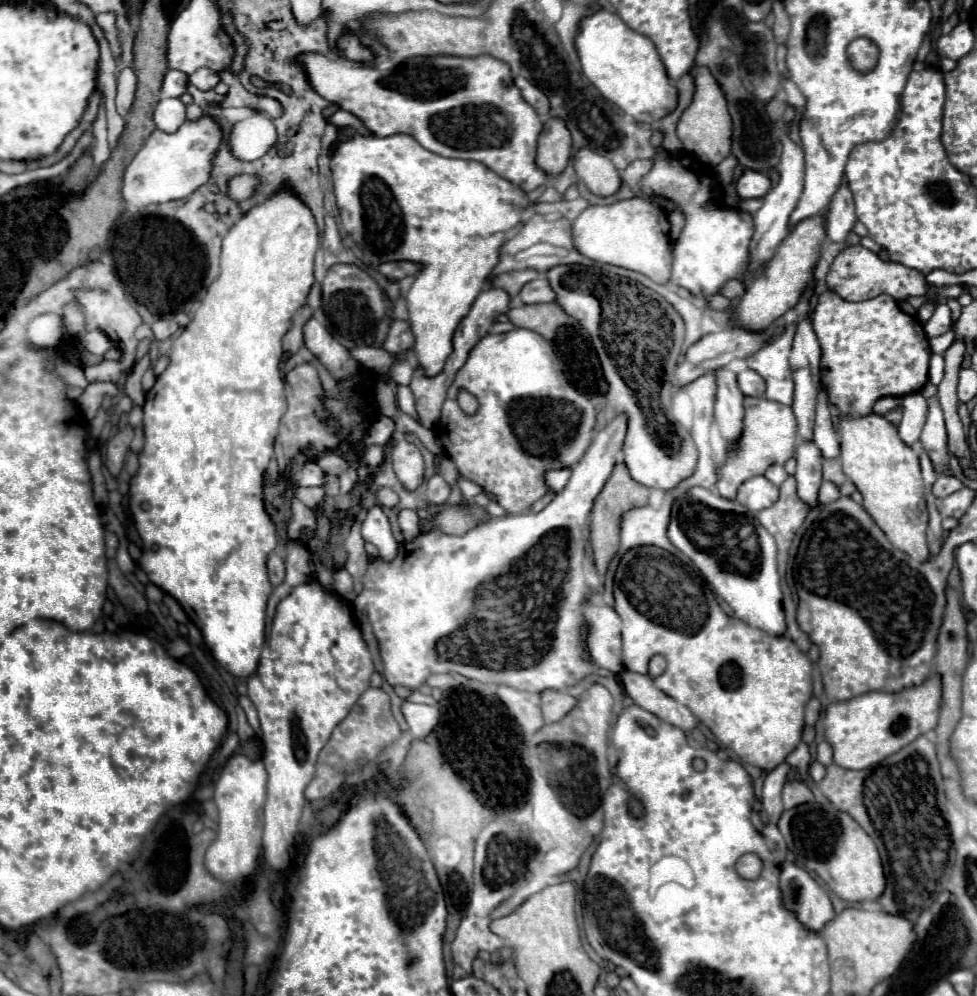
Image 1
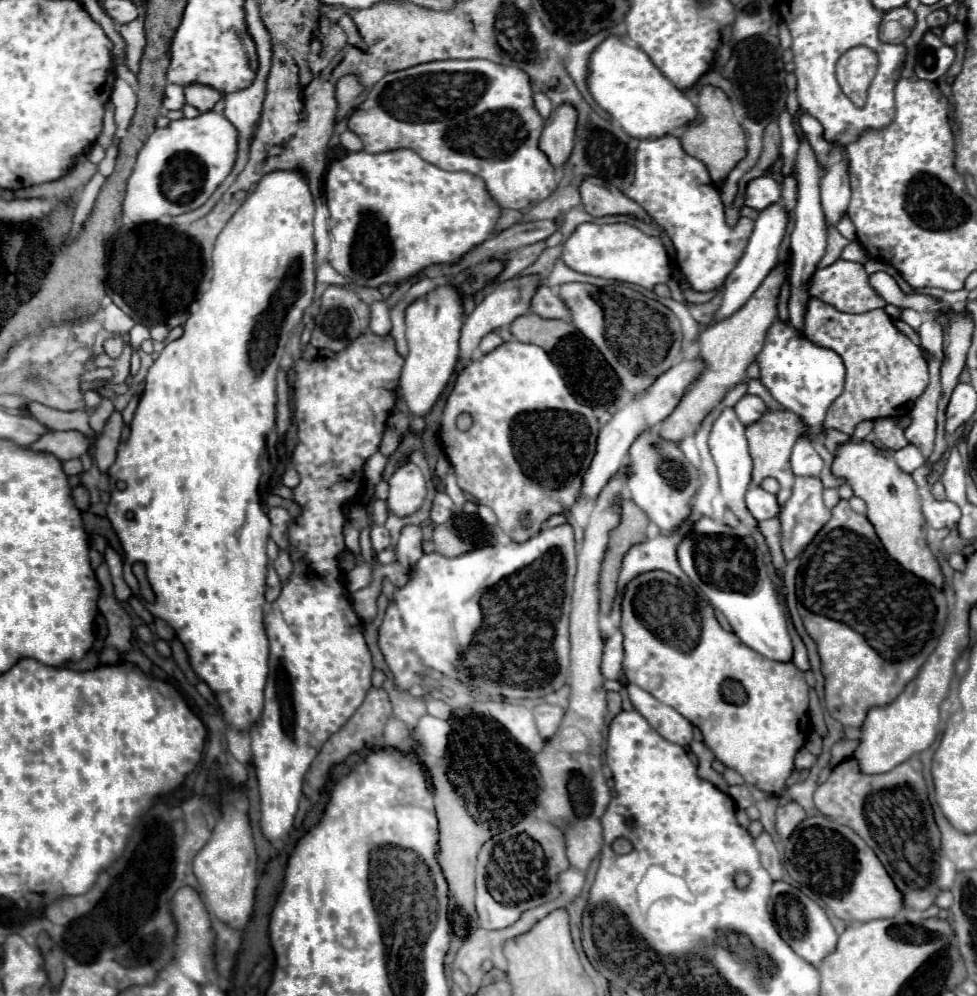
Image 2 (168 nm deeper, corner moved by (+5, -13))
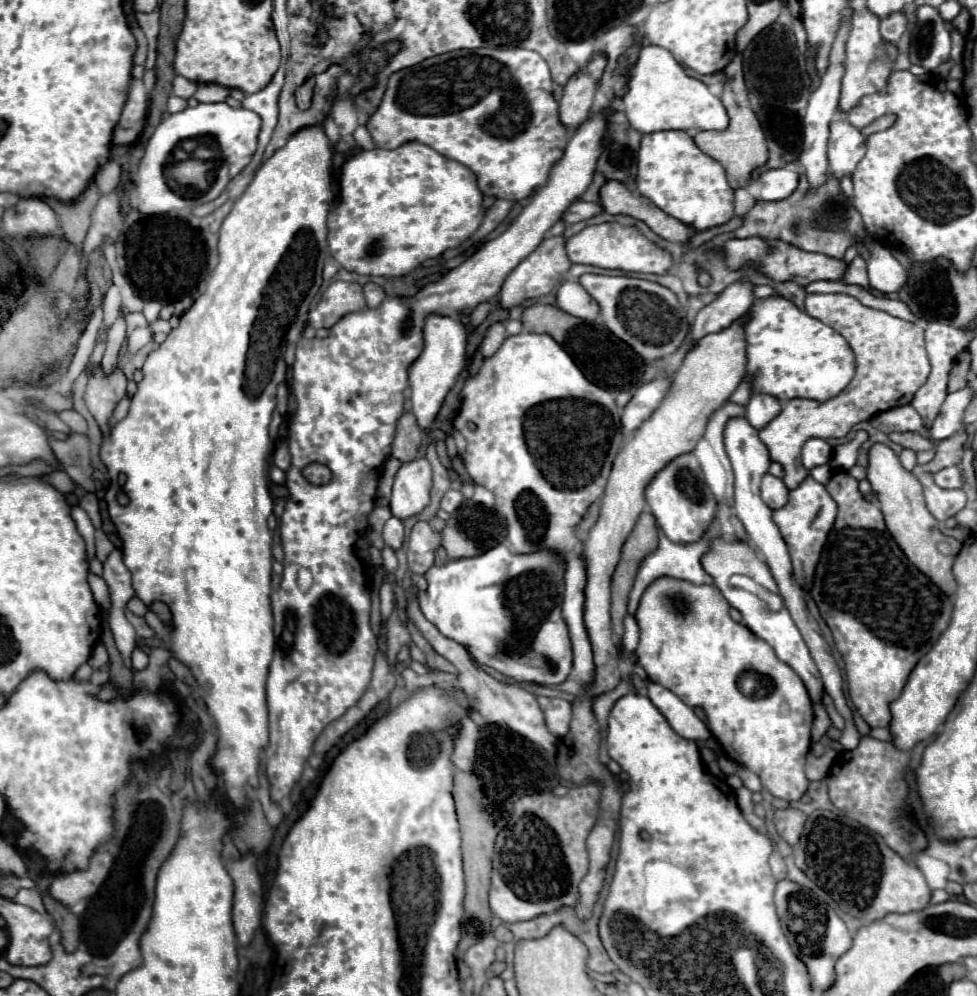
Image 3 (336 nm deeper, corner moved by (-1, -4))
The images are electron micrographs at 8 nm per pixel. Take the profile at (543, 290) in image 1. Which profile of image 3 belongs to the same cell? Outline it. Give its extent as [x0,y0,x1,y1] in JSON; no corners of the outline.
[554,282,598,322]

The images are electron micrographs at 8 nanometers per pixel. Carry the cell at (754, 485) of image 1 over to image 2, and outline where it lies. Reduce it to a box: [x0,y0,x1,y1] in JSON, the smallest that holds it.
[746,487,780,519]

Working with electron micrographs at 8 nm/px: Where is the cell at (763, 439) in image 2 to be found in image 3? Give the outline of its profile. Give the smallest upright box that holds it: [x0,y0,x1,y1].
[758,294,930,488]

